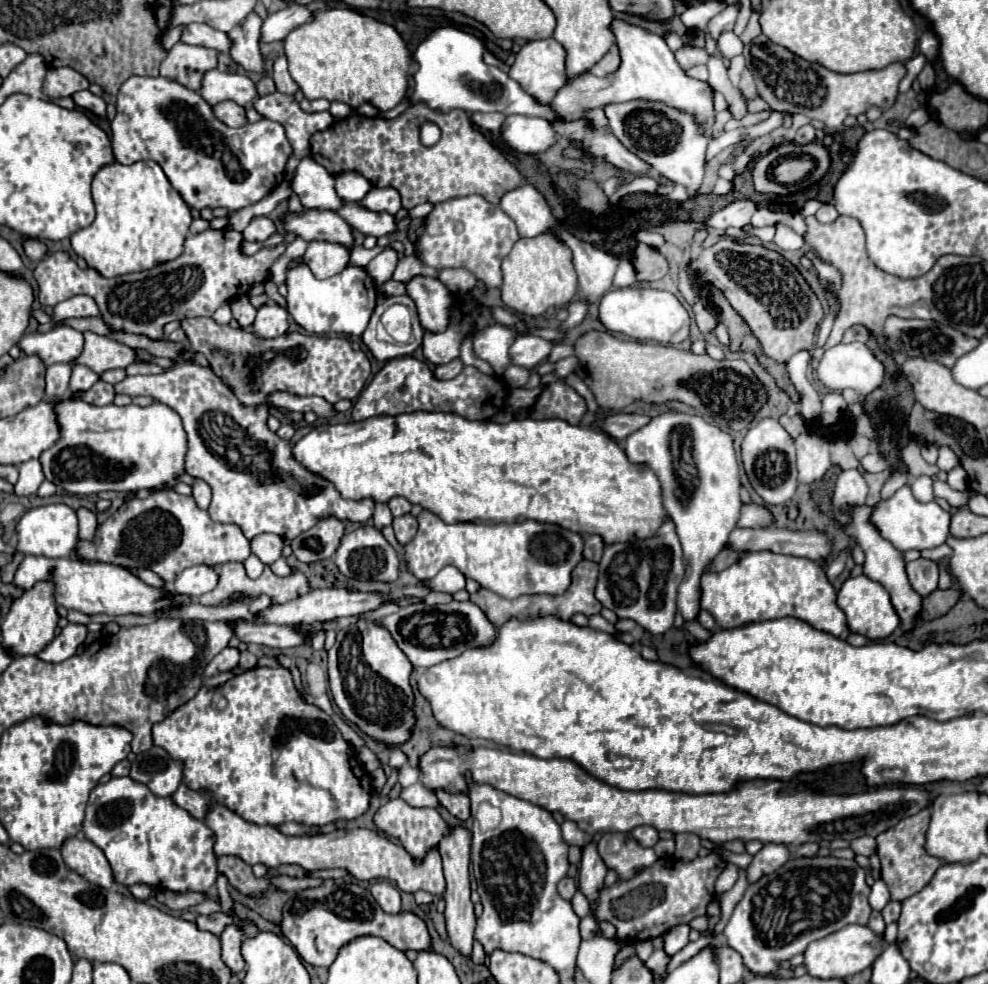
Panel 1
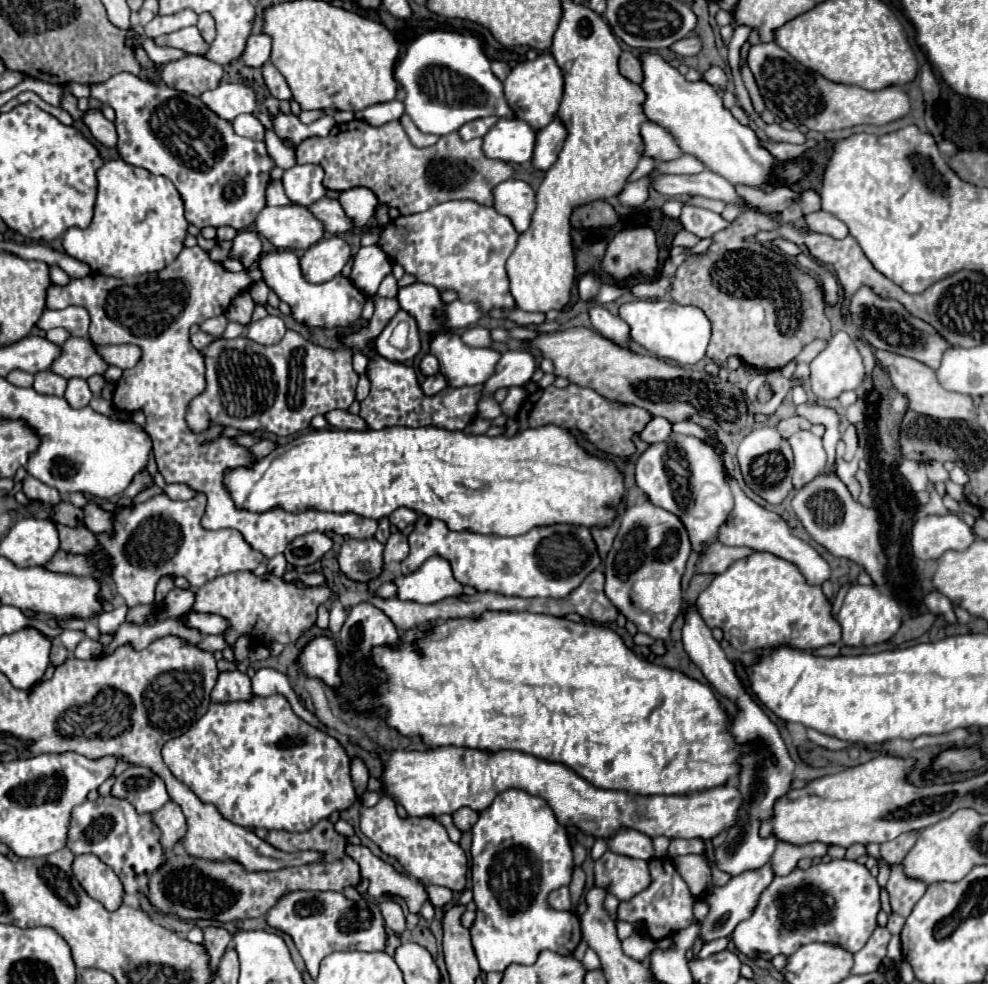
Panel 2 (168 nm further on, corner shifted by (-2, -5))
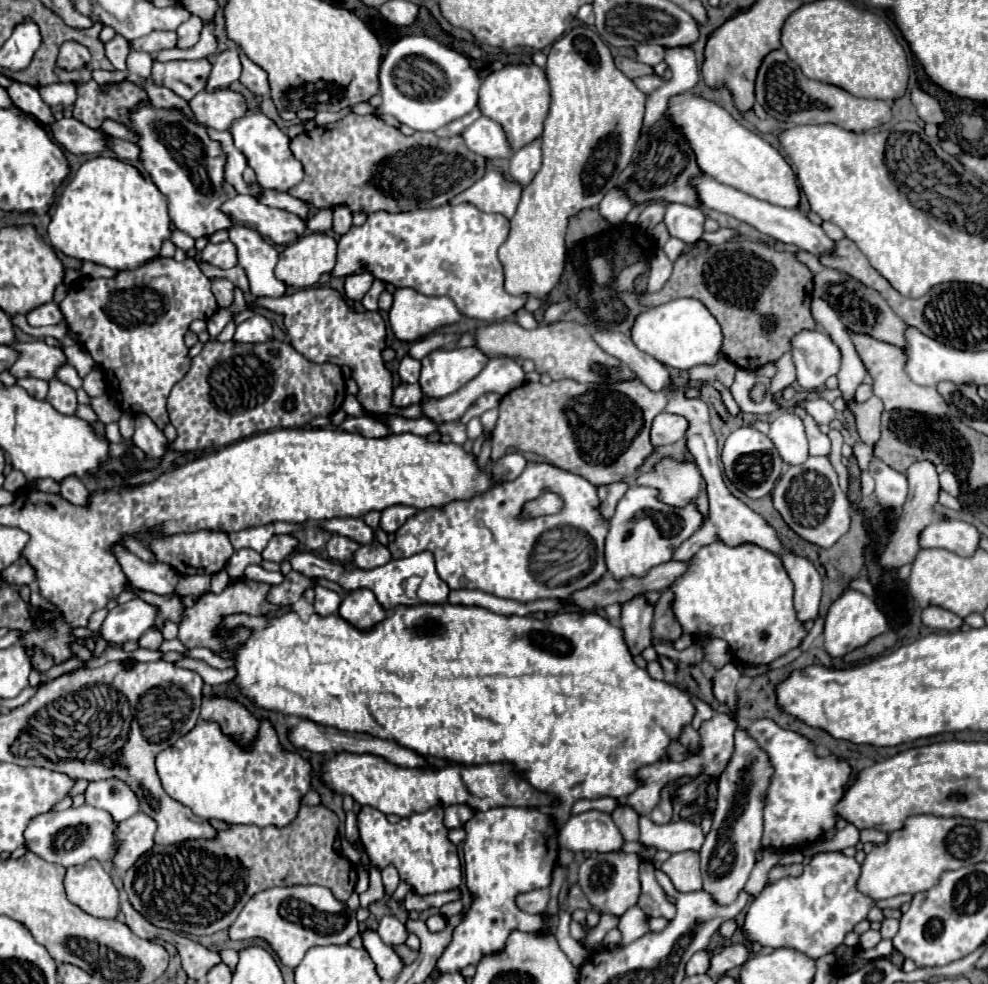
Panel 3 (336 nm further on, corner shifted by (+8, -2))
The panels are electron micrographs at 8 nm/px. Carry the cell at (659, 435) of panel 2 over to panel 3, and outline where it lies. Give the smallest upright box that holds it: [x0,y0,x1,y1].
[651,412,689,446]

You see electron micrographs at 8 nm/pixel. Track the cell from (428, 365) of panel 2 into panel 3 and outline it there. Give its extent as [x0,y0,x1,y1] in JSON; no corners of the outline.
[399,356,421,384]

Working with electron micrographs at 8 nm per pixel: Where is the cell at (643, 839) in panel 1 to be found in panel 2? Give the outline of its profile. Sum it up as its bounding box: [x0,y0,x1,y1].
[607,831,655,859]

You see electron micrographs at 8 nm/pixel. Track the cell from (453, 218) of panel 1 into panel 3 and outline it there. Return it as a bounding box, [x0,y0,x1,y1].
[333,204,529,322]

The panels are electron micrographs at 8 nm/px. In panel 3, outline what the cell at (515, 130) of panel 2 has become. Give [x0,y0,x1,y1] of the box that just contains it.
[461,116,513,158]

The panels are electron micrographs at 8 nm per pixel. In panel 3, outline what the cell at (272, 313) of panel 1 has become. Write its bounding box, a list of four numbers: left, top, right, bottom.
[233,314,273,344]

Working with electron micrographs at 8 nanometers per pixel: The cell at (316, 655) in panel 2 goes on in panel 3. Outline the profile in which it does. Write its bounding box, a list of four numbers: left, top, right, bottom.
[215,604,695,826]

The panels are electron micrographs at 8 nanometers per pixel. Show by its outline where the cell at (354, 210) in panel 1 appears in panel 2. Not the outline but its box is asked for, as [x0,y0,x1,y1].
[309,197,373,235]

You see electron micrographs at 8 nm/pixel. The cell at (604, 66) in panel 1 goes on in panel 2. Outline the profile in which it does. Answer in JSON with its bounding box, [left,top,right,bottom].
[619,51,643,83]

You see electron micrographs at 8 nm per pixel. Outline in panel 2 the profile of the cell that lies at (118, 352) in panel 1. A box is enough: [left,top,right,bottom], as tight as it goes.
[51,337,109,379]

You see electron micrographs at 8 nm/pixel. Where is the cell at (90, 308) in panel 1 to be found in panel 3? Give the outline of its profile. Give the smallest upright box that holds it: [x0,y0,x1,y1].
[27,302,63,326]

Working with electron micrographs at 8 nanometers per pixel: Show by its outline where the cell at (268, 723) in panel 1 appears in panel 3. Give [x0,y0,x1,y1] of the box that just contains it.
[157,720,311,826]

